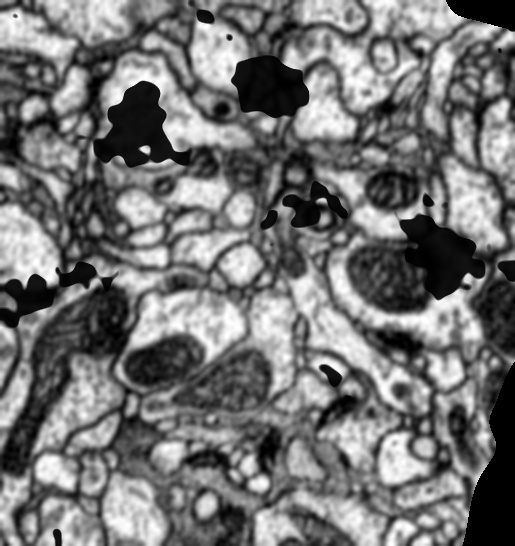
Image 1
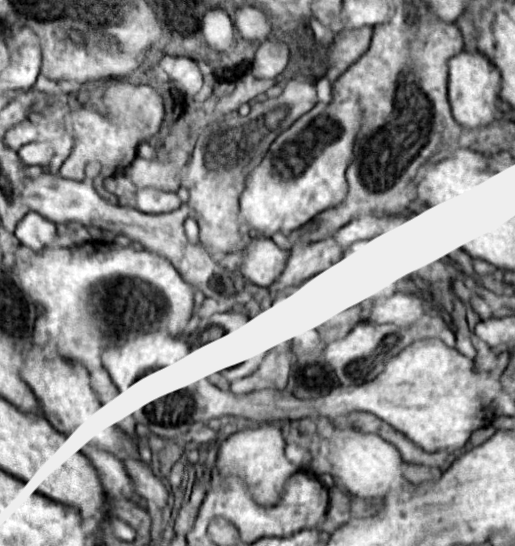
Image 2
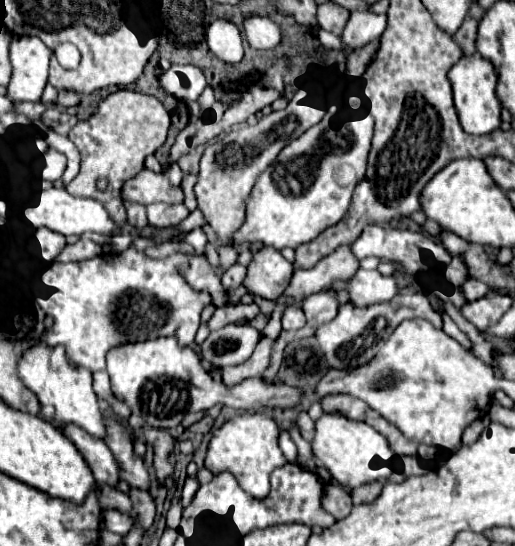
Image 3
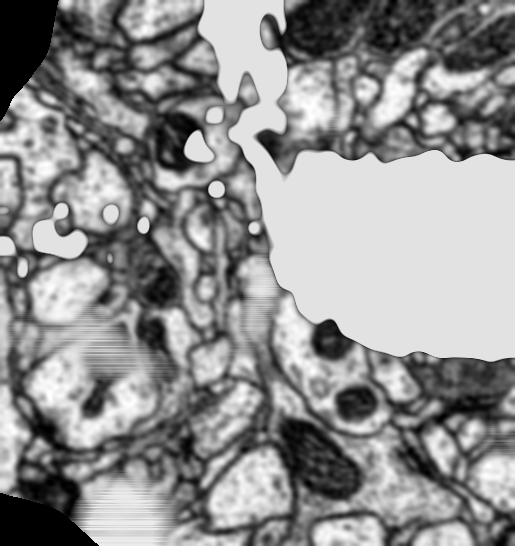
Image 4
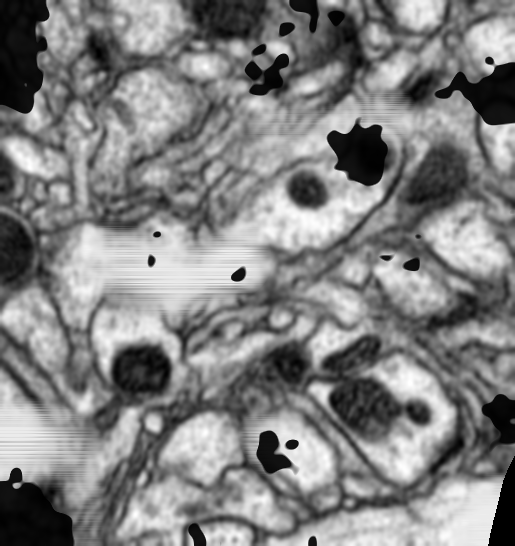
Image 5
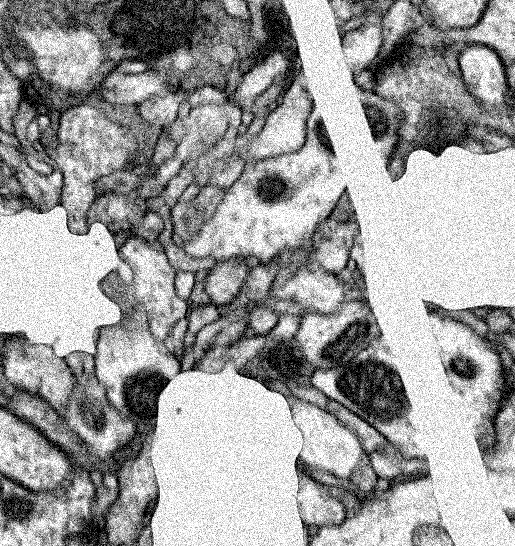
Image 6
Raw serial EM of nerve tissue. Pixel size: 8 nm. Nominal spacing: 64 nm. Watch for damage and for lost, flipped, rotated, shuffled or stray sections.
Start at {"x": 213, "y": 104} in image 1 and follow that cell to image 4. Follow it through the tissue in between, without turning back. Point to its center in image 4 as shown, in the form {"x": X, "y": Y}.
{"x": 114, "y": 298}

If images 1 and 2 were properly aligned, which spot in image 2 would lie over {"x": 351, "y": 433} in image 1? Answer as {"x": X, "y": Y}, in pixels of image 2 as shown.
{"x": 105, "y": 144}

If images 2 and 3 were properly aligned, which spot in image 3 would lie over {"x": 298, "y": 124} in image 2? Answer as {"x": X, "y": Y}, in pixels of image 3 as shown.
{"x": 307, "y": 136}

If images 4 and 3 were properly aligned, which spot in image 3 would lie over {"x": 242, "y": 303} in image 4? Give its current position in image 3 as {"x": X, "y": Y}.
{"x": 291, "y": 277}

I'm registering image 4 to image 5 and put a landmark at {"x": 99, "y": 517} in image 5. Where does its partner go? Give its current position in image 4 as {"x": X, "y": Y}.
{"x": 42, "y": 78}

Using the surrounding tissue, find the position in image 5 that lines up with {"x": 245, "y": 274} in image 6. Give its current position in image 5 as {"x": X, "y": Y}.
{"x": 272, "y": 267}

